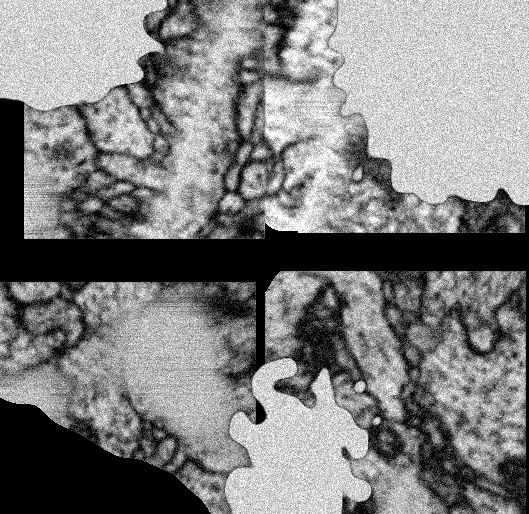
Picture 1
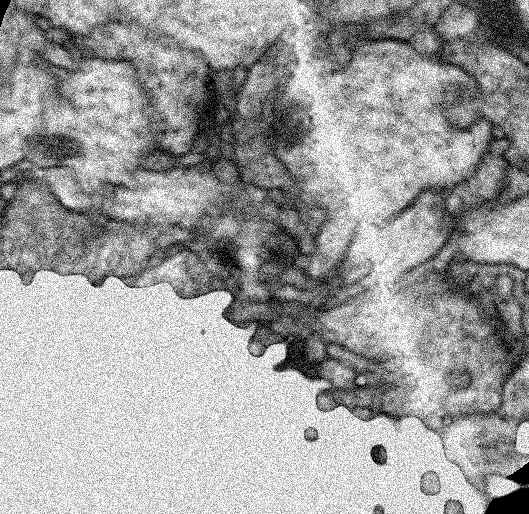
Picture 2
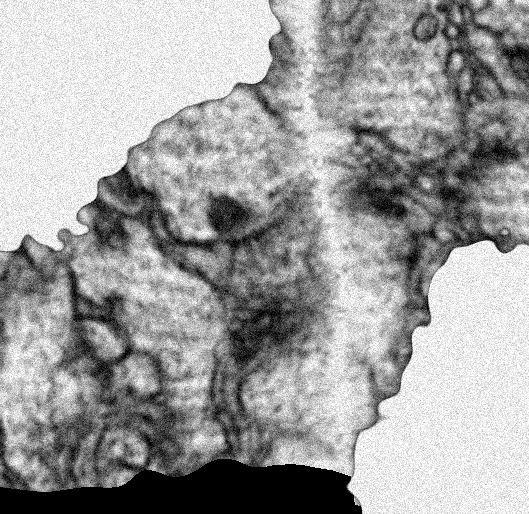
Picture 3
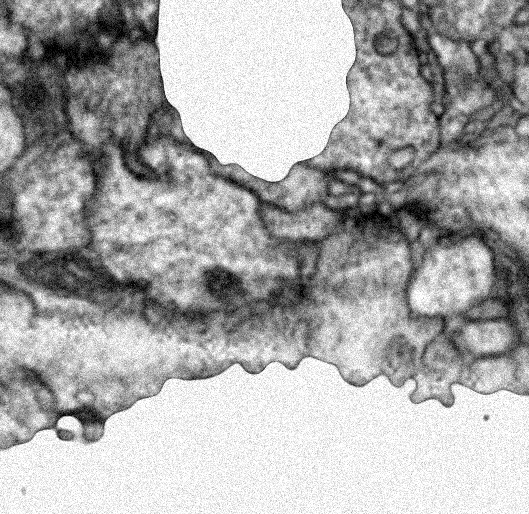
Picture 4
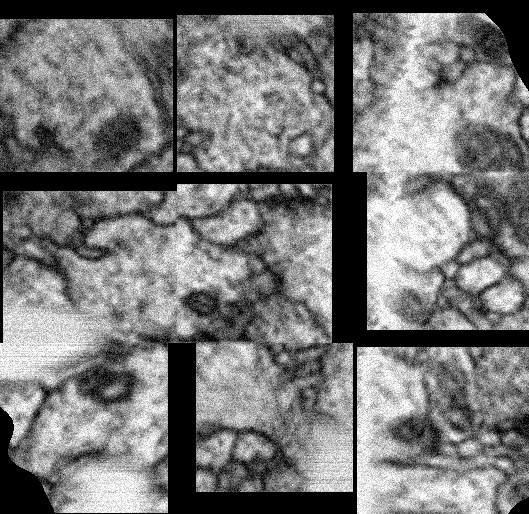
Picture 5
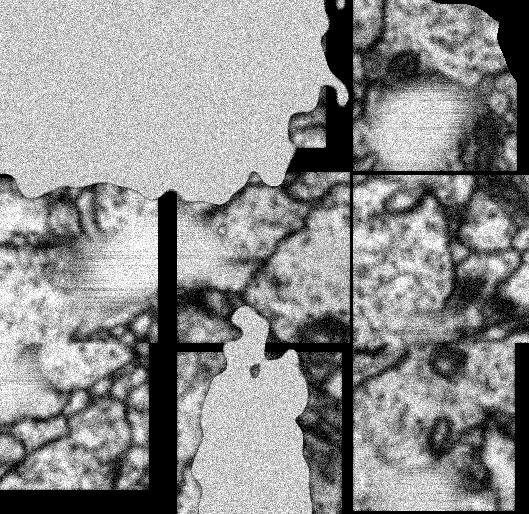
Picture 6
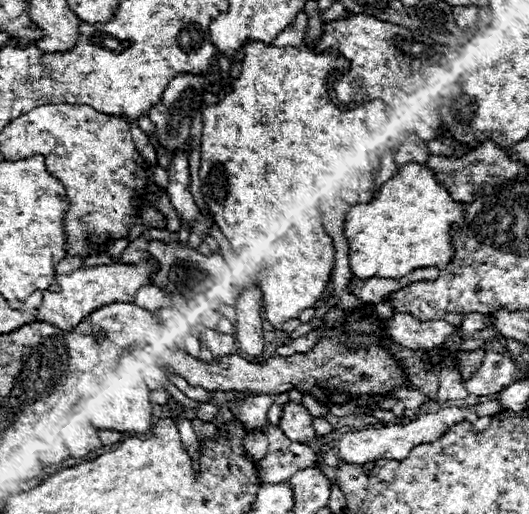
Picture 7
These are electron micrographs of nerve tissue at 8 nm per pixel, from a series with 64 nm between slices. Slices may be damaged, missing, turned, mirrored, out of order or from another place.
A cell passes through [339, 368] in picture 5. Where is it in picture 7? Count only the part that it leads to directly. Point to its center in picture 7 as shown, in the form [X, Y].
[12, 231]

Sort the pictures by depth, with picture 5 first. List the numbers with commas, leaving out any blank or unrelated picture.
5, 4, 3, 6, 2, 1, 7

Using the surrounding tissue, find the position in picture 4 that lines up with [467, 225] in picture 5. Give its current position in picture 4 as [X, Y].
[486, 280]

